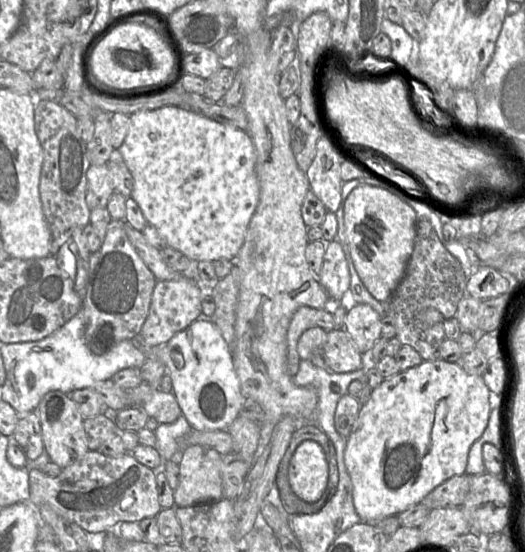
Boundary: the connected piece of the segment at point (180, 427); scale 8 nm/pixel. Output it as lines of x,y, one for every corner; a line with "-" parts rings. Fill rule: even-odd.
181,414
172,423
162,423
154,430
156,437
155,449
163,461
177,460
182,448
182,440
192,429
189,422

